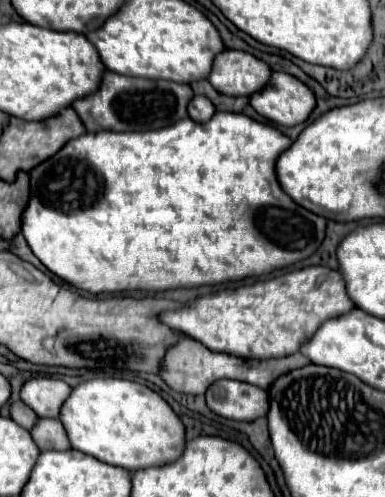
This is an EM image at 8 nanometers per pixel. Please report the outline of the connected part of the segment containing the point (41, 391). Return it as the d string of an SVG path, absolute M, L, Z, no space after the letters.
M35 377L29 379L21 389L21 399L27 403L39 417L53 417L61 415L61 405L65 397L69 397L71 387L53 377Z

